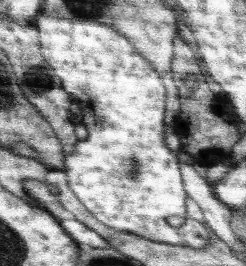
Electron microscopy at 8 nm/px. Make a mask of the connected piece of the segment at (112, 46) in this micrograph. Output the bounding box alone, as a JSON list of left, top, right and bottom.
[38,16,212,250]

